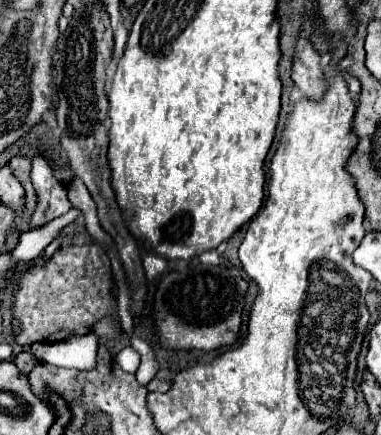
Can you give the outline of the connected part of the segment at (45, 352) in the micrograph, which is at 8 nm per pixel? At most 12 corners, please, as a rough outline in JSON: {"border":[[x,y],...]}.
{"border":[[71,336],[55,344],[27,344],[41,362],[93,370],[97,336]]}

